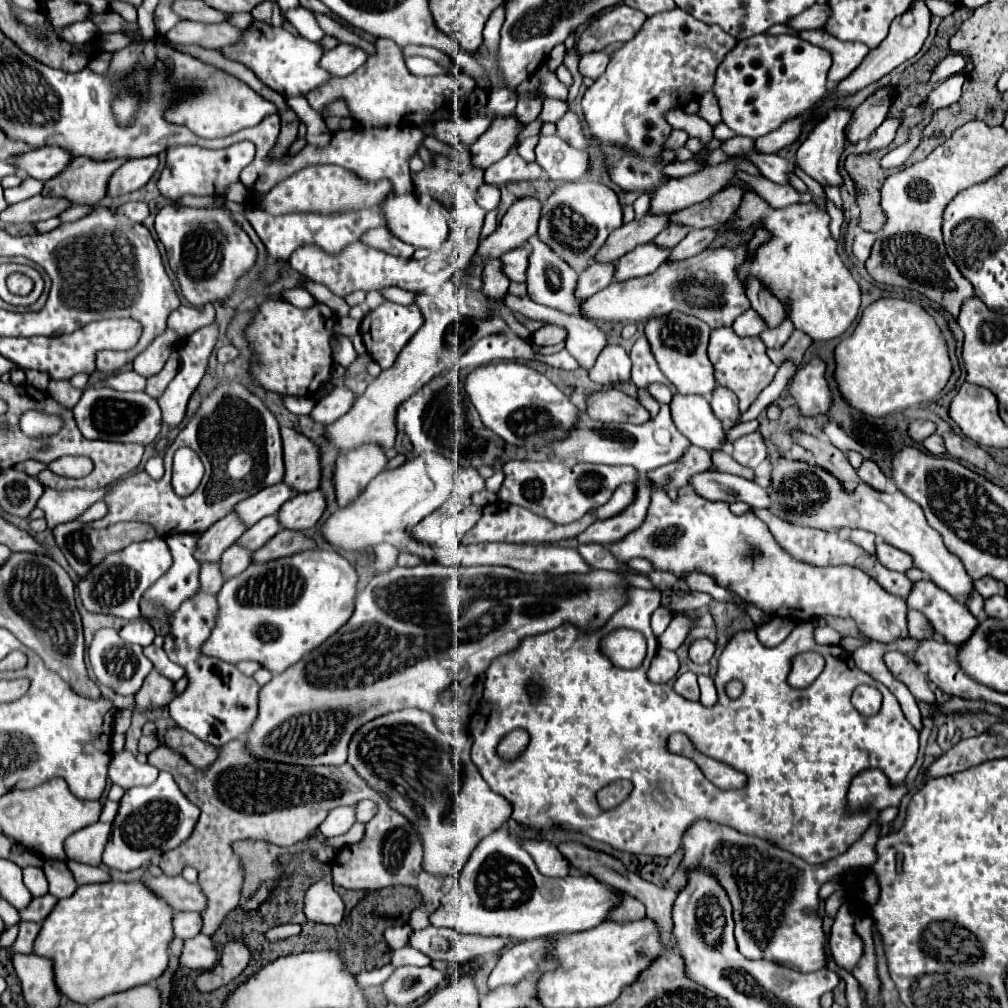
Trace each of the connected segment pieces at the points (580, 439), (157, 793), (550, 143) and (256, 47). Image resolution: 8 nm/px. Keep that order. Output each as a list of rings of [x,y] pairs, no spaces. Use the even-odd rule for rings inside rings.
[[[661,406],[655,420],[645,422],[641,426],[635,424],[603,424],[597,420],[591,420],[587,416],[581,416],[577,422],[575,432],[563,442],[551,444],[553,456],[547,456],[549,460],[575,460],[575,462],[595,462],[595,464],[613,464],[623,466],[629,464],[639,470],[639,474],[647,474],[649,470],[655,470],[659,466],[677,462],[681,454],[691,446],[691,442],[675,428],[673,418],[669,414],[669,406]]]
[[[159,772],[159,778],[151,786],[131,788],[121,798],[111,826],[111,836],[103,850],[103,864],[121,872],[129,872],[165,854],[167,850],[177,848],[193,834],[199,812],[201,810],[193,806],[179,790],[173,776],[169,772]]]
[[[539,136],[535,154],[537,164],[547,172],[551,180],[577,182],[589,176],[591,170],[589,154],[569,146],[559,136]]]
[[[253,20],[245,28],[245,38],[237,42],[237,46],[223,46],[219,52],[229,60],[235,60],[247,66],[265,86],[283,94],[285,98],[305,96],[309,90],[329,80],[329,72],[319,68],[323,48],[317,42],[309,42],[283,28],[269,26],[267,22]]]

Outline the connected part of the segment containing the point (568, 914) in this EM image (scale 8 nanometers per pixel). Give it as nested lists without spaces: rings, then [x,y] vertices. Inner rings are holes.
[[[501,828],[481,840],[463,874],[457,878],[457,886],[443,896],[441,906],[429,916],[429,922],[431,926],[453,928],[459,934],[501,936],[521,942],[555,932],[581,932],[595,928],[617,904],[619,898],[609,886],[593,876],[543,876],[533,858],[505,828]]]

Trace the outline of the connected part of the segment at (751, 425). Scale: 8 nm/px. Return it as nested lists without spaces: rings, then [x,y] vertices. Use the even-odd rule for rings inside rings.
[[[757,419],[738,424],[732,429],[730,429],[729,431],[727,431],[726,439],[729,443],[733,443],[741,436],[756,431],[758,429],[758,426],[759,426],[759,422]]]

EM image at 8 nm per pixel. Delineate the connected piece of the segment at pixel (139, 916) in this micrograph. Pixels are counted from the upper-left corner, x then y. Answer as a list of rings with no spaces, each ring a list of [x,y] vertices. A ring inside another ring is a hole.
[[[105,882],[79,886],[73,896],[59,900],[49,918],[45,918],[33,946],[33,954],[45,956],[53,962],[59,994],[67,996],[71,1002],[89,1004],[109,994],[149,984],[165,972],[169,962],[167,948],[173,938],[171,916],[173,910],[141,882]]]

